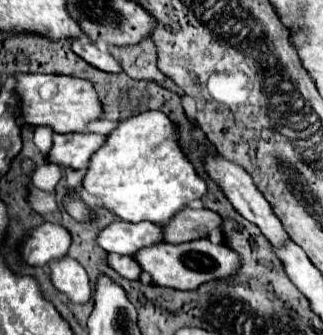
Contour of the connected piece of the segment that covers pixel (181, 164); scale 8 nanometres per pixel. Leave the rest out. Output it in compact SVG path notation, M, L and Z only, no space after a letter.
M146 111L120 121L118 127L106 137L106 143L90 159L84 175L84 189L96 195L104 203L104 207L112 209L114 215L124 221L152 221L166 225L180 209L188 205L188 201L202 199L208 187L206 179L196 173L194 163L182 151L180 127L160 111Z

